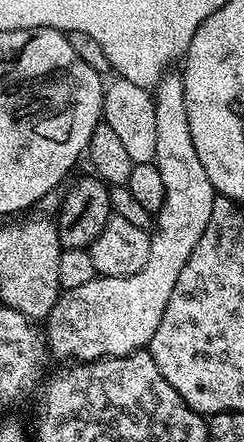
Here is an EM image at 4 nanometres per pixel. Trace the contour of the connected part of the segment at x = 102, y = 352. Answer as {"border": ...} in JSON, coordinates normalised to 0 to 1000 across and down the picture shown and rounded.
{"border":[[[680,163],[619,210],[639,290],[623,367],[652,378],[652,396],[668,396],[676,448],[668,468],[635,484],[635,516],[611,541],[602,595],[586,595],[586,604],[570,604],[553,622],[516,627],[402,622],[373,631],[373,640],[340,640],[340,649],[254,661],[180,729],[176,762],[193,774],[197,796],[254,808],[266,821],[398,817],[414,808],[500,808],[525,799],[590,792],[635,758],[635,740],[652,740],[652,722],[668,722],[668,704],[684,704],[684,676],[701,676],[701,658],[717,658],[717,631],[734,631],[750,595],[766,595],[783,568],[799,568],[799,550],[816,550],[816,532],[832,532],[832,523],[848,523],[848,505],[865,505],[865,459],[881,459],[893,439],[873,425],[865,405],[848,405],[848,387],[832,387],[832,369],[816,369],[816,342],[799,342],[799,321],[783,314],[783,278],[766,278],[754,172],[738,163],[709,163]]]}

